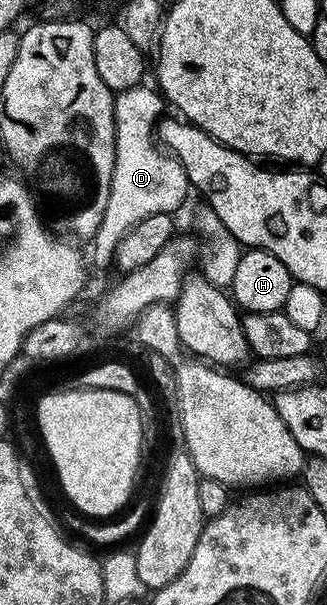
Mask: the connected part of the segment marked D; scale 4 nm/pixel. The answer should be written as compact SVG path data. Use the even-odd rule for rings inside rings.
M142 84L130 90L122 90L114 97L115 168L111 176L111 192L107 196L107 212L103 212L103 220L91 239L93 258L101 266L106 265L108 267L110 265L113 249L117 246L118 239L129 231L132 226L156 214L177 212L177 209L184 204L185 197L191 194L189 178L180 162L173 157L172 153L166 152L155 141L157 123L163 114L161 106L163 107L162 95L149 84Z

